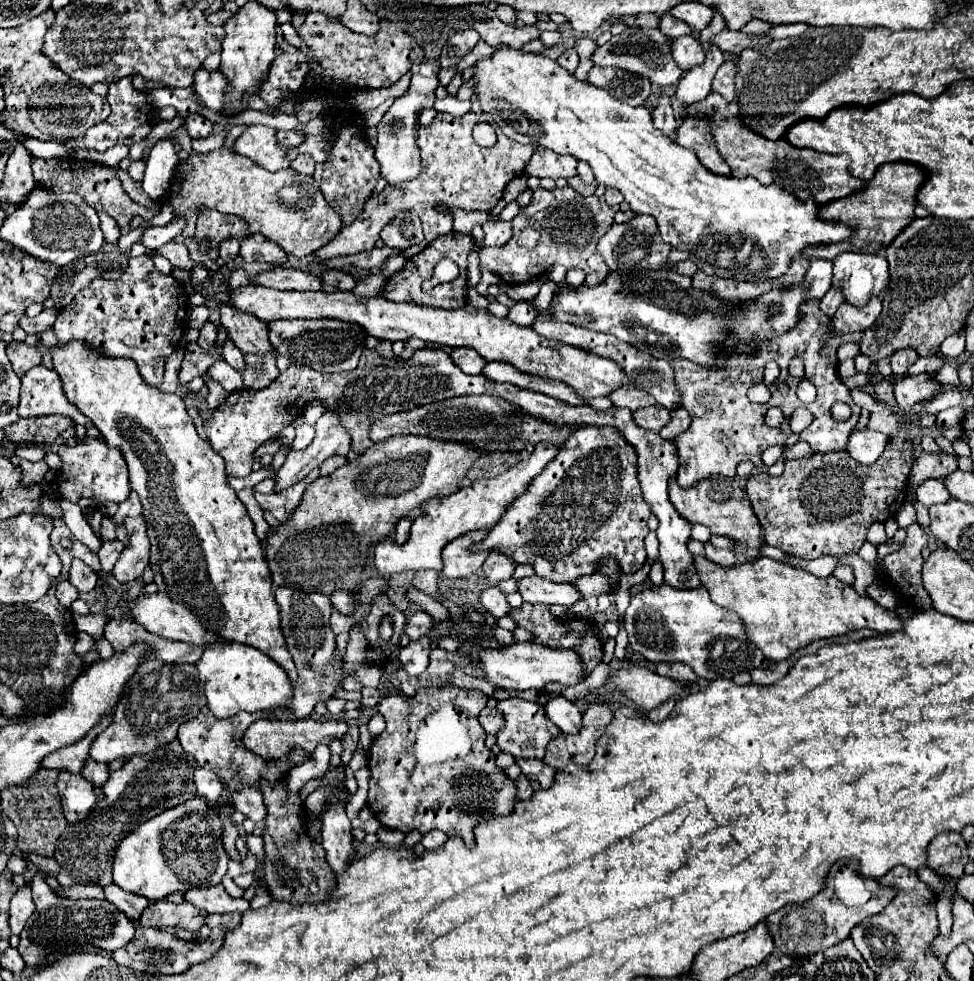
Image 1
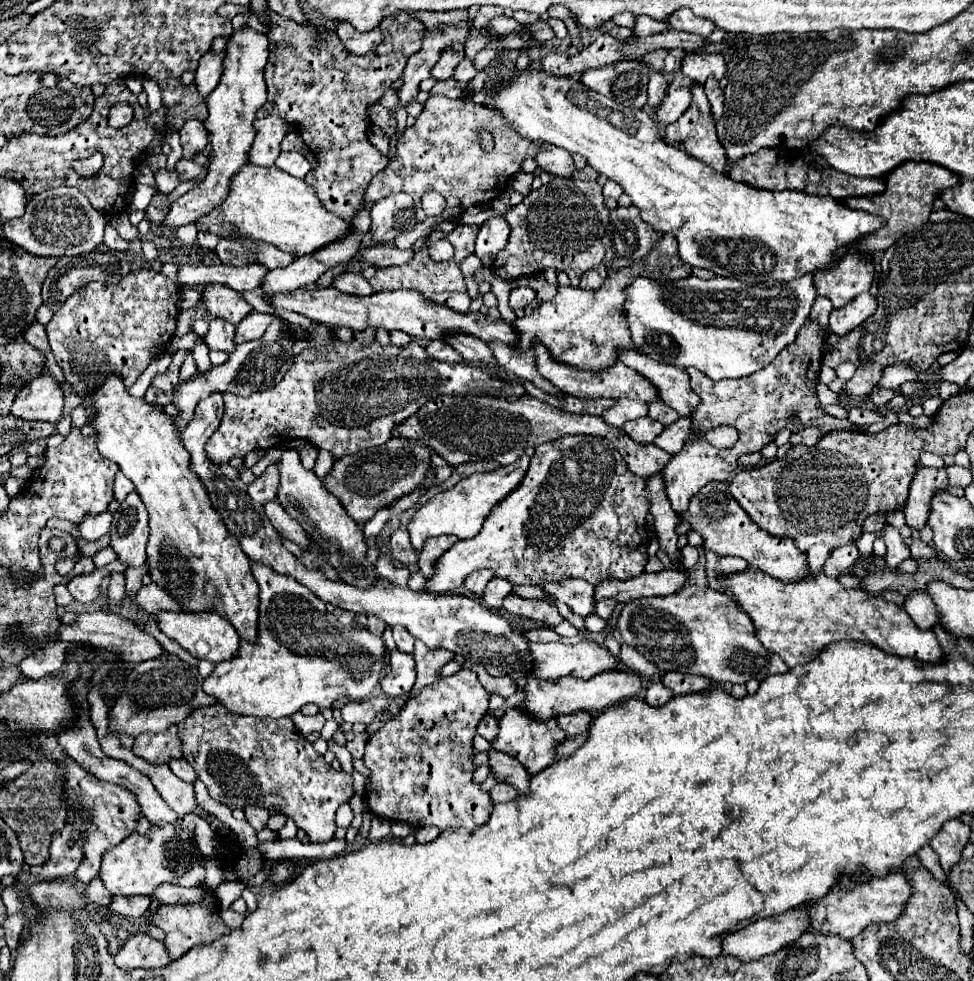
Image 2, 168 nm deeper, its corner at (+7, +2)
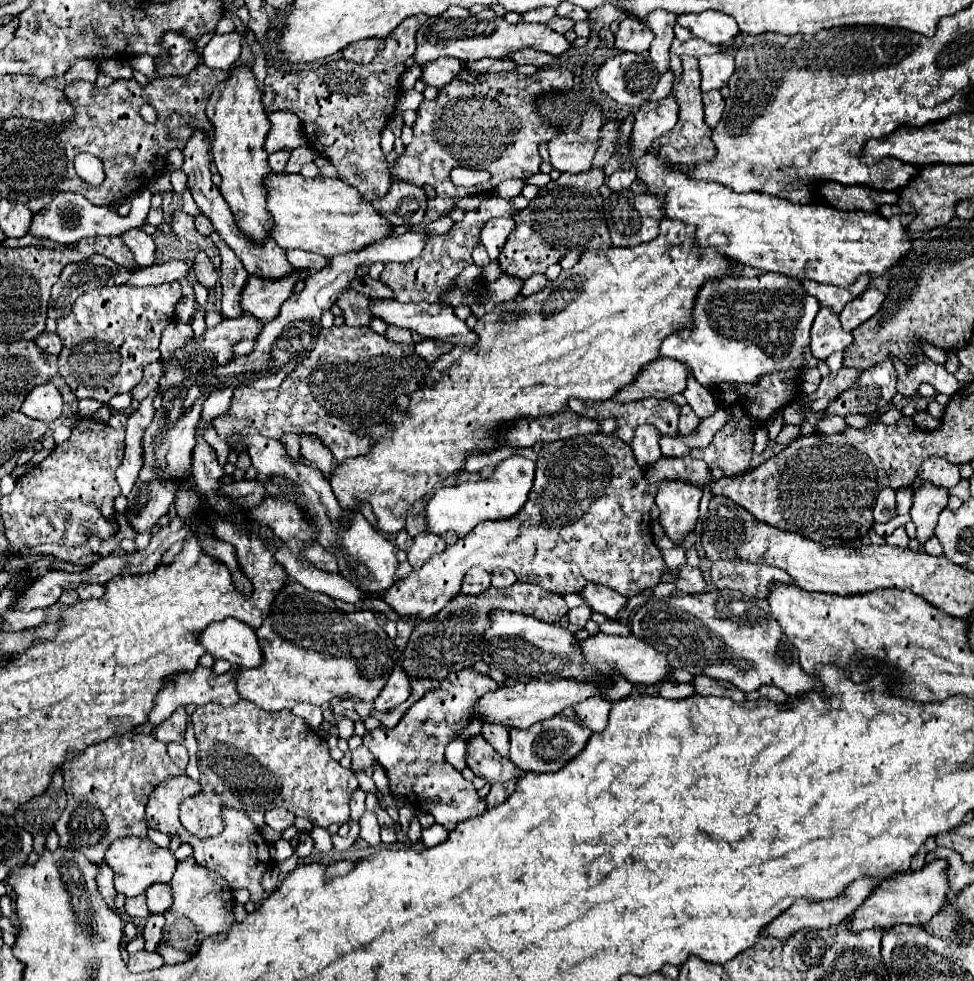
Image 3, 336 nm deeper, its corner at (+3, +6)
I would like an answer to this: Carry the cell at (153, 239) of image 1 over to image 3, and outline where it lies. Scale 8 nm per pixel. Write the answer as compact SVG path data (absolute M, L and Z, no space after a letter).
M250 66L232 68L230 78L216 86L208 100L206 116L214 128L210 152L222 176L220 194L232 208L238 228L252 240L262 240L272 228L272 216L266 210L266 190L262 186L264 176L270 174L268 154L262 148L264 138L270 130L270 122L264 112L262 92Z

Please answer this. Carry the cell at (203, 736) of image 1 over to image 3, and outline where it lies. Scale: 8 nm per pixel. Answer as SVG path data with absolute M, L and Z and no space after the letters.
M240 700L238 704L232 704L228 708L220 708L218 704L208 704L208 706L202 706L202 708L196 708L196 712L192 714L192 724L194 724L194 732L196 732L196 740L198 740L198 766L200 766L200 780L204 780L204 784L228 784L228 788L212 788L212 792L224 792L224 796L228 796L228 806L232 808L232 796L236 796L236 800L240 800L240 808L242 810L260 810L260 812L266 812L266 810L272 810L272 806L276 808L284 808L284 810L290 810L294 812L296 816L300 818L306 818L310 820L314 826L320 826L320 828L328 828L332 822L338 822L338 824L344 824L348 822L350 818L350 798L354 794L354 790L358 790L358 780L354 778L352 770L346 770L342 768L338 762L334 762L330 758L330 750L326 746L326 742L322 738L318 738L310 726L300 718L296 716L292 710L280 710L280 712L266 712L262 708L256 708L252 702L248 700Z

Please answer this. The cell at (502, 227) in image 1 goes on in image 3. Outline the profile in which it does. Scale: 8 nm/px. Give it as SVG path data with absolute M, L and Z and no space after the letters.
M492 218L486 222L482 228L480 242L486 248L490 260L498 260L508 234L514 230L514 220L512 218Z

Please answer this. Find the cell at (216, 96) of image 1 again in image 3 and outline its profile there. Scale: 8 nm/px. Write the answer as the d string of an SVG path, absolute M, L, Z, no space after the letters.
M238 32L224 36L214 34L204 48L204 64L216 70L230 70L240 56L240 44L242 44L242 36Z

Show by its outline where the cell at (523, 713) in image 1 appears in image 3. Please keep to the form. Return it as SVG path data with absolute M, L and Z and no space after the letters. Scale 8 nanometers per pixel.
M574 712L570 716L566 716L566 714L554 716L552 720L548 720L548 728L544 728L542 724L534 724L528 730L510 728L508 758L524 772L556 772L584 748L590 734L592 732L578 722Z

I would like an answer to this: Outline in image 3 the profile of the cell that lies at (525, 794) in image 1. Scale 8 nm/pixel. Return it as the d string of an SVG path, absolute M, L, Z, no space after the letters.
M516 782L494 784L494 786L490 788L490 792L488 792L488 796L484 798L484 800L486 800L486 804L488 804L488 806L496 806L496 804L500 804L502 800L506 800L506 798L514 792L514 784L516 784Z

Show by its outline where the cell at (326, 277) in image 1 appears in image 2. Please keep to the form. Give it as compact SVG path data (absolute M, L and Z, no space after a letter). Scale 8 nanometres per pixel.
M346 272L346 274L338 276L336 282L334 282L334 288L338 288L340 292L356 294L356 296L370 296L370 294L374 294L370 282L362 274L354 274L354 272Z

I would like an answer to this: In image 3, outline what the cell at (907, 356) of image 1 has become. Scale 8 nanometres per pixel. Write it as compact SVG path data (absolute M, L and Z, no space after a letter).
M842 368L838 372L828 374L826 378L822 378L820 388L812 396L808 396L812 412L826 410L828 404L832 400L836 400L836 396L840 396L840 392L848 390L858 378L860 378L860 370L858 368Z

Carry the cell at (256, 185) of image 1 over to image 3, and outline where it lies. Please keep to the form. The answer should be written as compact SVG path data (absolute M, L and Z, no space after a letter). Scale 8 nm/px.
M270 172L264 178L264 188L268 192L268 212L274 220L270 236L284 250L298 248L332 258L382 240L392 228L372 204L360 198L356 188L336 178L304 178L300 174Z

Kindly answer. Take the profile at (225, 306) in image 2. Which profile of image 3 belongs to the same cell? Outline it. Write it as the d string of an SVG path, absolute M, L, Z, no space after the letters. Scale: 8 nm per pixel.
M198 252L194 256L194 274L196 274L196 280L208 290L208 292L214 292L216 290L216 282L218 282L218 274L216 274L216 268L214 264L210 262L210 258L204 254L204 252Z

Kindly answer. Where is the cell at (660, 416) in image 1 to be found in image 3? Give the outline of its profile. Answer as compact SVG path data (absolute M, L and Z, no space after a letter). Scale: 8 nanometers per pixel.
M642 424L634 432L630 446L632 446L632 452L640 466L648 466L648 462L656 462L658 456L662 456L658 438L660 438L660 432L656 432L656 428L652 428L650 424Z

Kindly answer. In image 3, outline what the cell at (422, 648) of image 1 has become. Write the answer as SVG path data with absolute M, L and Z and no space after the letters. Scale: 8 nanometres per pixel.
M398 652L398 666L390 674L386 686L382 688L380 696L374 700L376 710L390 710L404 702L410 696L410 680L404 676L404 668L400 668L400 652Z

